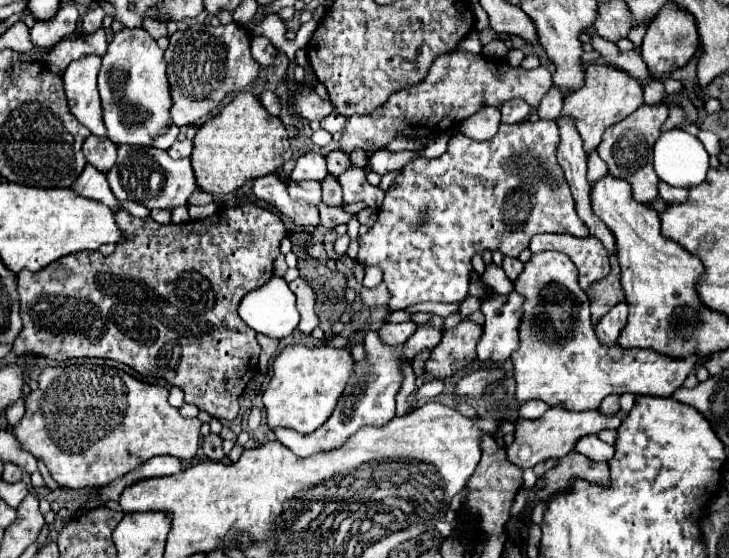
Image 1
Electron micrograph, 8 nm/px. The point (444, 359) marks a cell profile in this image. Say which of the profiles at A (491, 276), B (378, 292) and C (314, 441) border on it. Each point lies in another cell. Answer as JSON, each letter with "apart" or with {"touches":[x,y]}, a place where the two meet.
{"A":"apart","B":"apart","C":{"touches":[439,341]}}

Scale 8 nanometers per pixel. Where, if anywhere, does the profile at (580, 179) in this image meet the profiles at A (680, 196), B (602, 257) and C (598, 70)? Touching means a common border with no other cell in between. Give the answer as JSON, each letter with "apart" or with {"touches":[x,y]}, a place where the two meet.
{"A":"apart","B":{"touches":[601,242]},"C":{"touches":[577,130]}}

